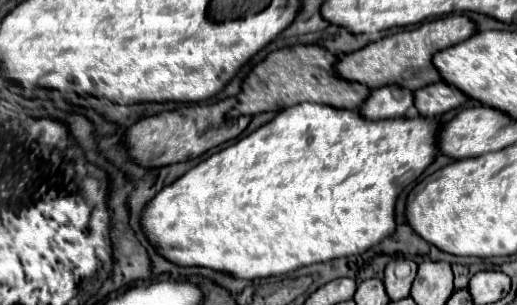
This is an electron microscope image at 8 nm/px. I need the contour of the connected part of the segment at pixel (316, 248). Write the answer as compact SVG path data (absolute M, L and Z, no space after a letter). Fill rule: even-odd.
M306 102L294 108L282 110L272 122L258 128L256 132L240 138L236 144L224 148L222 152L212 154L204 162L200 162L196 168L188 170L182 178L178 178L174 184L166 186L156 194L156 198L146 206L144 210L144 230L152 244L160 246L160 252L182 266L206 266L212 270L226 270L238 278L266 278L276 274L286 274L292 270L298 270L302 266L310 266L316 262L336 260L344 256L364 254L374 244L382 242L384 238L392 236L396 230L396 200L400 194L414 186L420 176L426 172L426 168L434 162L436 156L440 156L440 132L444 130L444 122L438 116L414 116L414 118L390 118L390 120L368 120L360 114L358 108L354 110L340 110L328 104L318 102Z

